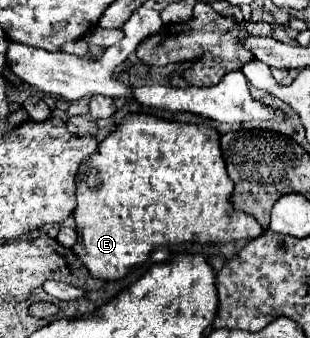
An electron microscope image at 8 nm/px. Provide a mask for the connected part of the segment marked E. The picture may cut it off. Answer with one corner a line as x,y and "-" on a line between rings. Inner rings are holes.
135,112
135,114
125,114
123,122
105,136
105,140
99,144
97,152
91,154
89,158
85,158
85,162
79,166
75,184
77,184
77,208
73,212
75,222
77,222
77,234
79,240
73,246
73,250
77,252
77,256
81,256
81,262
89,268
89,274
93,278
101,278
101,280
119,280
123,276
127,276
133,268
141,266
149,254
155,248
161,246
169,246
169,244
179,244
179,242
201,242
201,244
209,244
209,242
229,242
229,240
251,240
257,238
263,228
257,224
257,220
251,214
245,214
241,210
235,210
231,204
231,194
233,194
233,182
227,176
225,170
225,160
221,154
221,142
219,142
219,132
211,126
205,124
179,124
173,120
163,120
157,118
153,114
145,114
145,112

